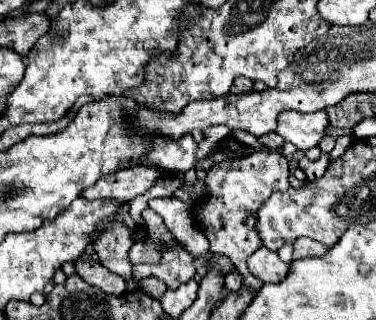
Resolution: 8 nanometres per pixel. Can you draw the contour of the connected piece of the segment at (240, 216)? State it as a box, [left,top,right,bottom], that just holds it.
[193,151,290,293]

